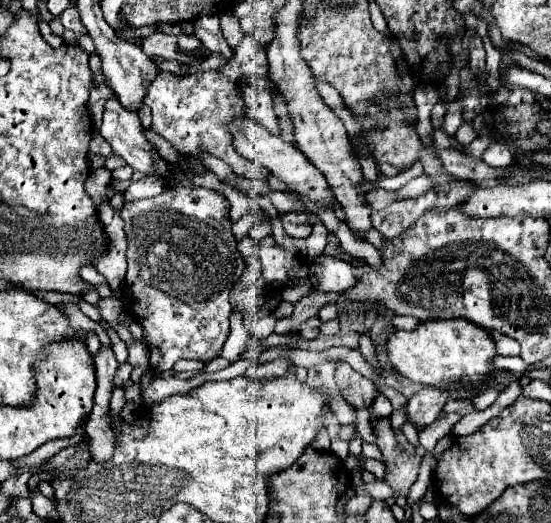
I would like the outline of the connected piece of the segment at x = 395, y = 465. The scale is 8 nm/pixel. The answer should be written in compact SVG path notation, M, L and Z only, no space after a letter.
M389 417L379 419L373 431L377 435L377 445L385 457L387 467L389 467L385 481L391 483L391 487L395 489L397 495L407 497L409 487L417 481L417 473L421 467L421 455L409 455L409 453L397 449Z

